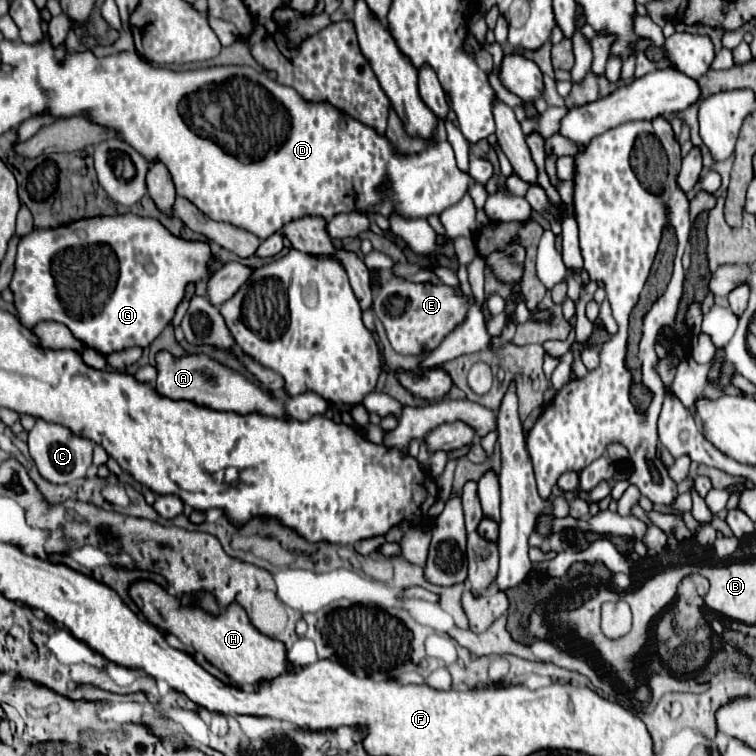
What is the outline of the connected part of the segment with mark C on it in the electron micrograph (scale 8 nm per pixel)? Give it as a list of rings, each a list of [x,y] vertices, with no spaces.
[[[37,419],[35,427],[29,431],[29,453],[35,461],[41,477],[45,477],[51,483],[69,483],[73,479],[85,477],[87,469],[91,467],[93,441],[73,435],[63,425],[55,425],[55,423]]]

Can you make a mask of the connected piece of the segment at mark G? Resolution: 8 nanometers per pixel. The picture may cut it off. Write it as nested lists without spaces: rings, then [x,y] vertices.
[[[131,213],[95,217],[59,229],[35,229],[21,237],[9,289],[15,297],[17,317],[27,329],[41,321],[57,321],[67,325],[85,347],[91,347],[101,355],[109,355],[127,347],[145,349],[171,323],[175,309],[185,295],[185,285],[189,281],[197,283],[199,279],[205,279],[211,263],[213,255],[207,243],[179,239],[157,219],[137,217]]]

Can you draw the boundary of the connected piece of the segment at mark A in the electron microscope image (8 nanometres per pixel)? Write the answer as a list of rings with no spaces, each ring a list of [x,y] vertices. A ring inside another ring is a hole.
[[[157,351],[155,369],[157,369],[155,391],[159,395],[169,397],[173,401],[185,399],[215,411],[233,411],[239,415],[259,413],[267,417],[293,417],[297,421],[309,421],[313,415],[325,415],[325,411],[329,409],[329,401],[317,397],[317,393],[313,391],[297,397],[289,397],[285,391],[269,393],[263,387],[249,381],[239,371],[221,365],[219,361],[211,359],[205,353],[187,353],[181,357],[173,357],[169,351]]]

